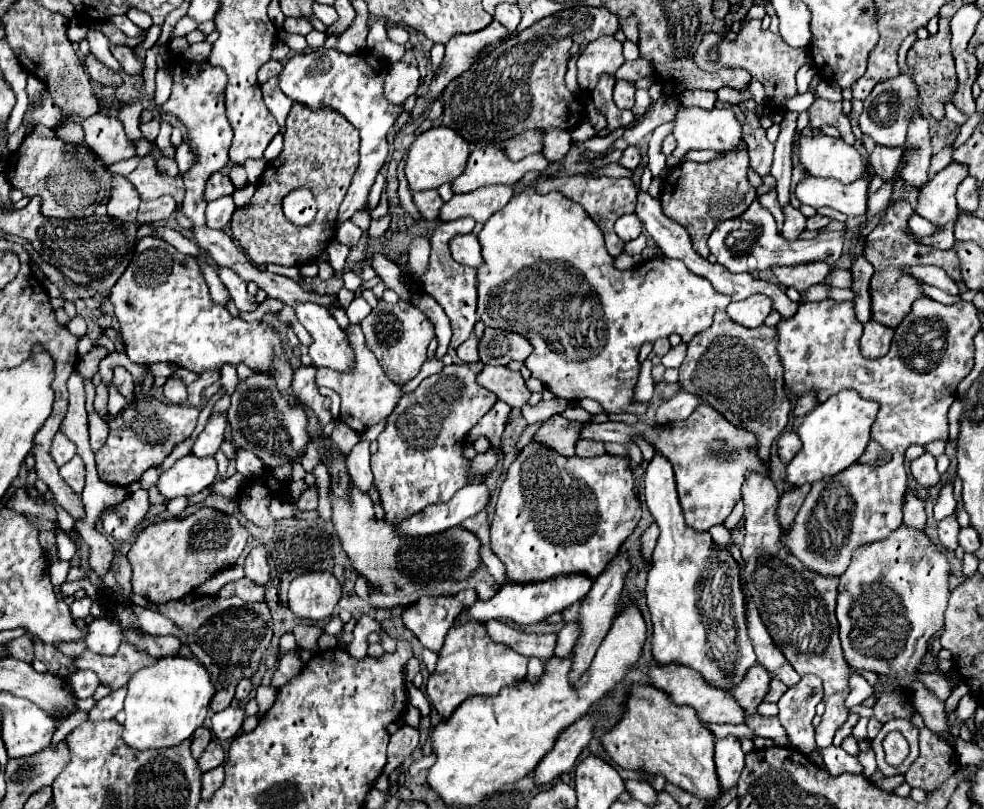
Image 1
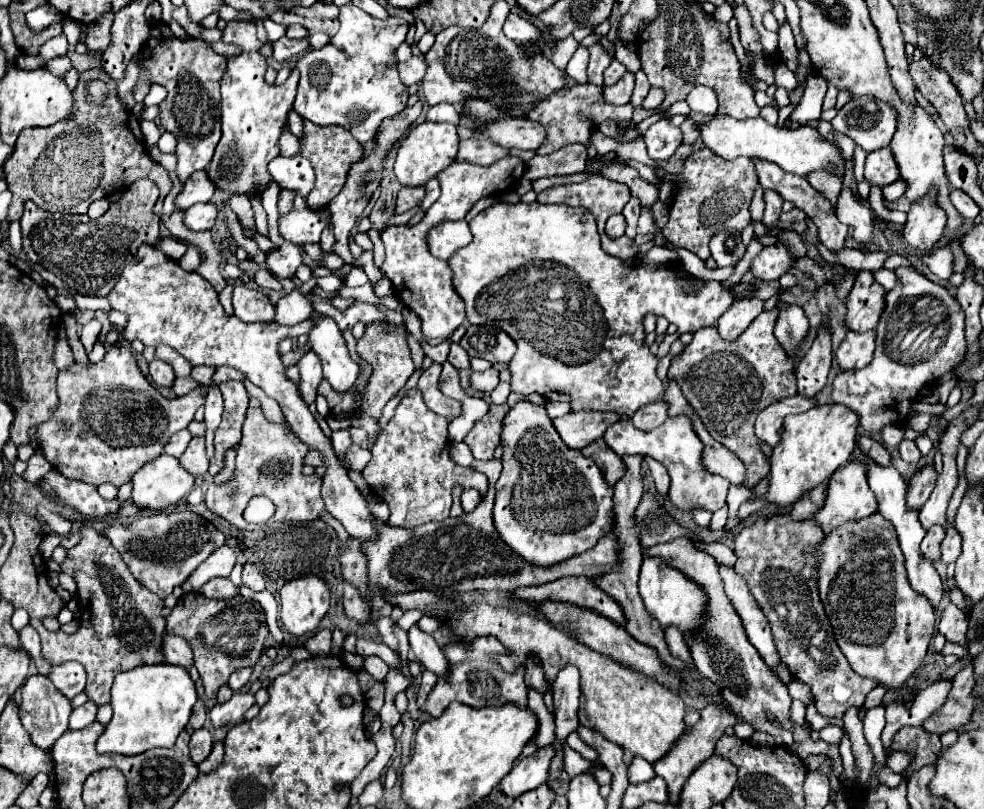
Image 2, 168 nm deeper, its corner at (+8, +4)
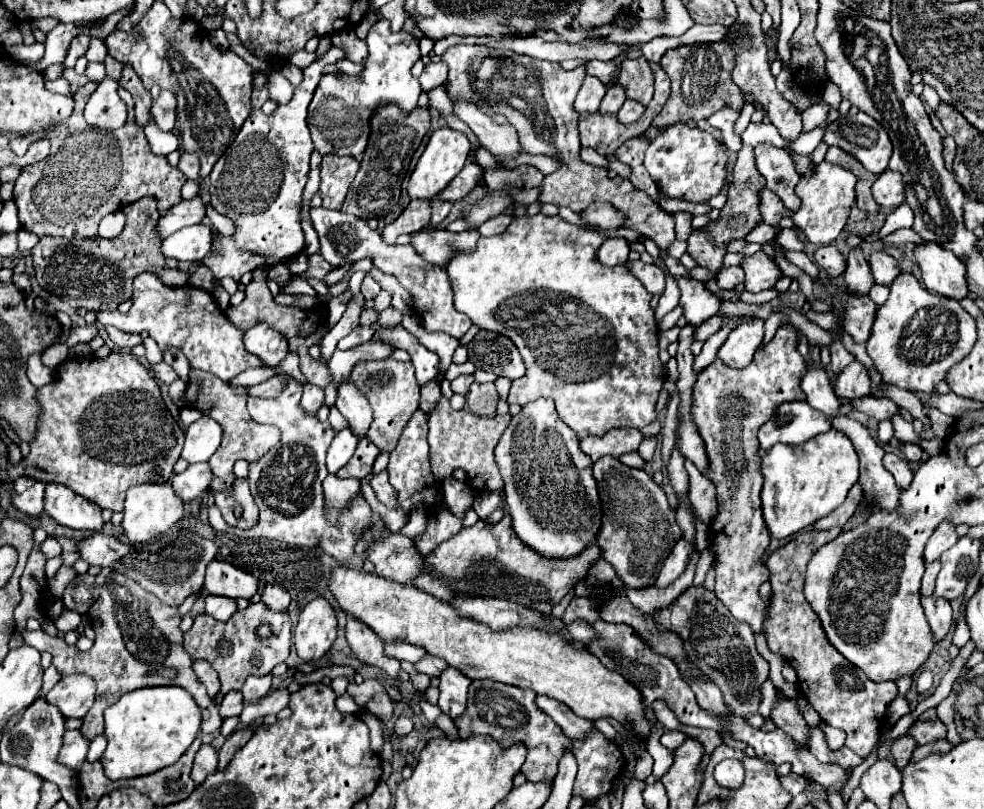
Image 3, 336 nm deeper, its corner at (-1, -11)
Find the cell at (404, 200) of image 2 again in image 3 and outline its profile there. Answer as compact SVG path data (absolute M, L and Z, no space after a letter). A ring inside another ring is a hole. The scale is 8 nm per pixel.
M415 199L411 201L403 213L399 215L397 221L393 221L391 225L387 225L383 229L383 239L385 243L393 245L395 239L403 233L417 233L421 231L423 227L427 227L431 221L431 205L429 205L429 199Z

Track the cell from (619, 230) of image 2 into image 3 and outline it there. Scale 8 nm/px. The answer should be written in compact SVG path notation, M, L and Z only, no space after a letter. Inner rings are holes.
M615 237L615 239L607 239L601 249L597 251L597 259L603 263L603 265L621 265L627 261L627 255L629 255L629 241L623 239L623 237Z

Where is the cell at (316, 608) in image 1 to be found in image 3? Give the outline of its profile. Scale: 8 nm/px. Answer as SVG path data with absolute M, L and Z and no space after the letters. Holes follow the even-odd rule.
M325 597L309 601L297 619L293 629L295 651L303 661L321 659L337 637L337 617Z

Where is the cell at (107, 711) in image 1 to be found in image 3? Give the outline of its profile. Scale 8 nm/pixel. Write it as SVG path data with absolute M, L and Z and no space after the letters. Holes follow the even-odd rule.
M73 729L73 731L67 731L65 733L65 743L61 747L61 763L65 763L69 769L77 769L85 757L87 757L87 751L89 751L89 739L79 731L79 729Z

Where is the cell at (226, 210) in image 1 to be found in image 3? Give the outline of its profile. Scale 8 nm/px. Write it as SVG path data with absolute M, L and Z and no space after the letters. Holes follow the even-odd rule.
M191 225L163 239L163 255L173 257L183 263L203 261L203 257L211 251L213 245L213 229L209 225Z

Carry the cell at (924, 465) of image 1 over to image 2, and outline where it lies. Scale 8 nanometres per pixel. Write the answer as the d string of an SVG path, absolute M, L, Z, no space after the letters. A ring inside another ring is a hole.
M902 440L898 448L900 448L900 456L902 456L904 462L918 462L920 456L922 456L912 440Z

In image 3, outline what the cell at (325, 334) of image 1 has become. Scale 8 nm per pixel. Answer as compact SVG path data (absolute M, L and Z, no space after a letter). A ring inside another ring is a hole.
M345 381L339 385L339 395L337 395L337 403L335 407L341 411L341 415L349 421L349 427L357 433L357 435L365 435L371 421L373 421L373 413L369 407L369 401L365 399L365 395L357 389L355 383Z

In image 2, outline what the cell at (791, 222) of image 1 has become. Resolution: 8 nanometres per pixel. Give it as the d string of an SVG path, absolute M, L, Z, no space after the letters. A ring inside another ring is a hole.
M764 190L764 224L766 226L774 226L774 222L778 220L780 212L782 212L782 196L772 192L772 190Z

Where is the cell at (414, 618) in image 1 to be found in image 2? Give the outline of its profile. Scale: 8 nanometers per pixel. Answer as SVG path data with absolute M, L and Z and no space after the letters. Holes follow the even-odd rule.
M412 626L408 632L408 640L410 640L410 648L414 650L418 662L426 670L434 672L438 678L448 676L448 660L430 634L424 634L422 630L418 630L418 626Z

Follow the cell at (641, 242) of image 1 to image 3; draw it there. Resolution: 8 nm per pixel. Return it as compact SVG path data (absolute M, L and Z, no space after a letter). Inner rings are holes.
M675 239L667 249L661 249L661 259L665 259L665 257L675 257L675 259L679 259L681 255L685 253L685 241L679 241L679 239Z

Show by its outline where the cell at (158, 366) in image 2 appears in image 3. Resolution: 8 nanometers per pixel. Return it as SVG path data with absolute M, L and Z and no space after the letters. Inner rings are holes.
M163 361L163 363L157 363L157 365L153 367L153 371L155 371L155 377L157 377L159 381L163 381L165 385L171 385L171 383L177 379L177 373L175 373L173 367L167 365L165 361Z

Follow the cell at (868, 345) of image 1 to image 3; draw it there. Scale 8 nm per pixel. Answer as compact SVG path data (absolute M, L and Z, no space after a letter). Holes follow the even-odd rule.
M859 361L849 363L837 379L835 385L835 393L847 399L859 399L859 397L867 397L871 393L871 375L869 369L865 365L861 365Z

